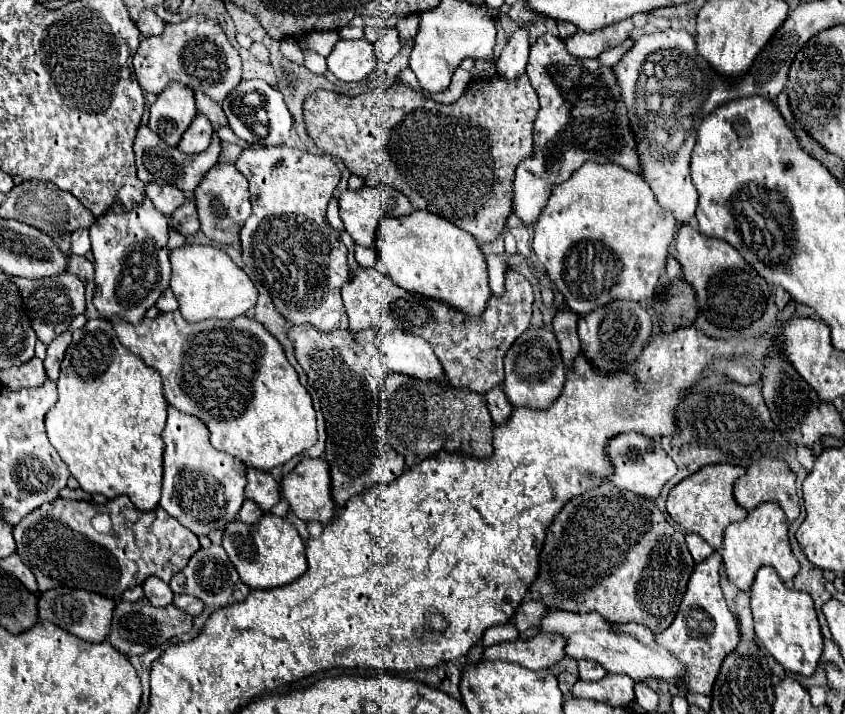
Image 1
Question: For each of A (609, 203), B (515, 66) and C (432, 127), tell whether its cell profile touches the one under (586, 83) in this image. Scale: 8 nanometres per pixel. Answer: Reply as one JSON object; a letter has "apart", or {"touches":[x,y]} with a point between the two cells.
{"A":{"touches":[578,168]},"B":{"touches":[528,58]},"C":{"touches":[532,139]}}

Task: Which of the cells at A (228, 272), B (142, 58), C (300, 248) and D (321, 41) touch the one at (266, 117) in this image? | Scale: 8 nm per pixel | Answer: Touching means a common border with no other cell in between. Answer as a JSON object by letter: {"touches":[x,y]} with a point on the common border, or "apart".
{"A":"apart","B":{"touches":[231,91]},"C":{"touches":[268,146]},"D":"apart"}

